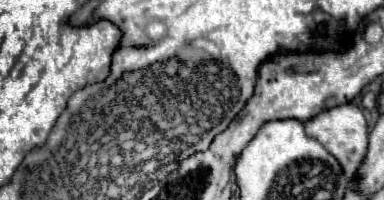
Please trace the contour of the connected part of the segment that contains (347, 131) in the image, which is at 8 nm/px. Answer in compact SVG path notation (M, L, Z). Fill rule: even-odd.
M344 104L344 106L336 106L332 110L326 110L324 114L318 114L316 118L308 120L304 124L304 130L310 138L318 140L340 162L348 180L352 180L352 182L358 180L358 168L362 166L366 150L368 150L368 126L366 126L364 114L360 112L358 106Z

